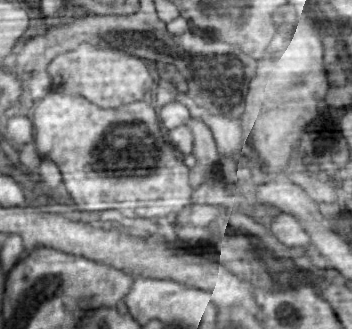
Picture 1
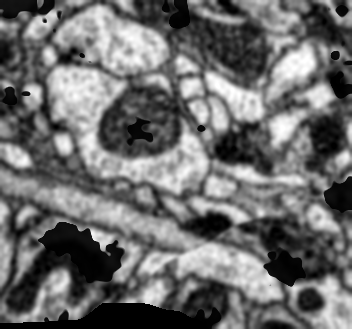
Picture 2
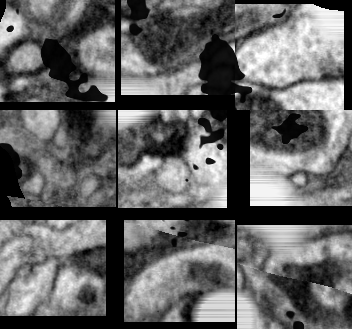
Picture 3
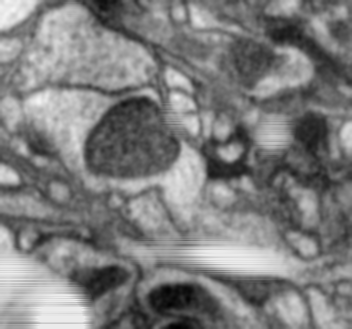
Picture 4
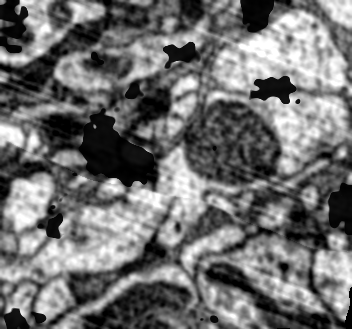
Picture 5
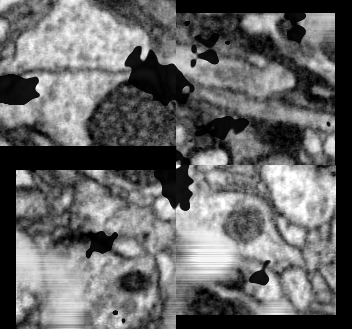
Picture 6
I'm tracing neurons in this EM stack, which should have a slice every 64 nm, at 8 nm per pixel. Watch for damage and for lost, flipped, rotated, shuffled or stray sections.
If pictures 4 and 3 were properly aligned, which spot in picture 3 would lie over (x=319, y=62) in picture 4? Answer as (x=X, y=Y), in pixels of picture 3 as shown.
(x=76, y=45)

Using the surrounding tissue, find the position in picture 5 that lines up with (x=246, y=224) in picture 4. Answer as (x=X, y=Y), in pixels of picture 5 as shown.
(x=91, y=221)

